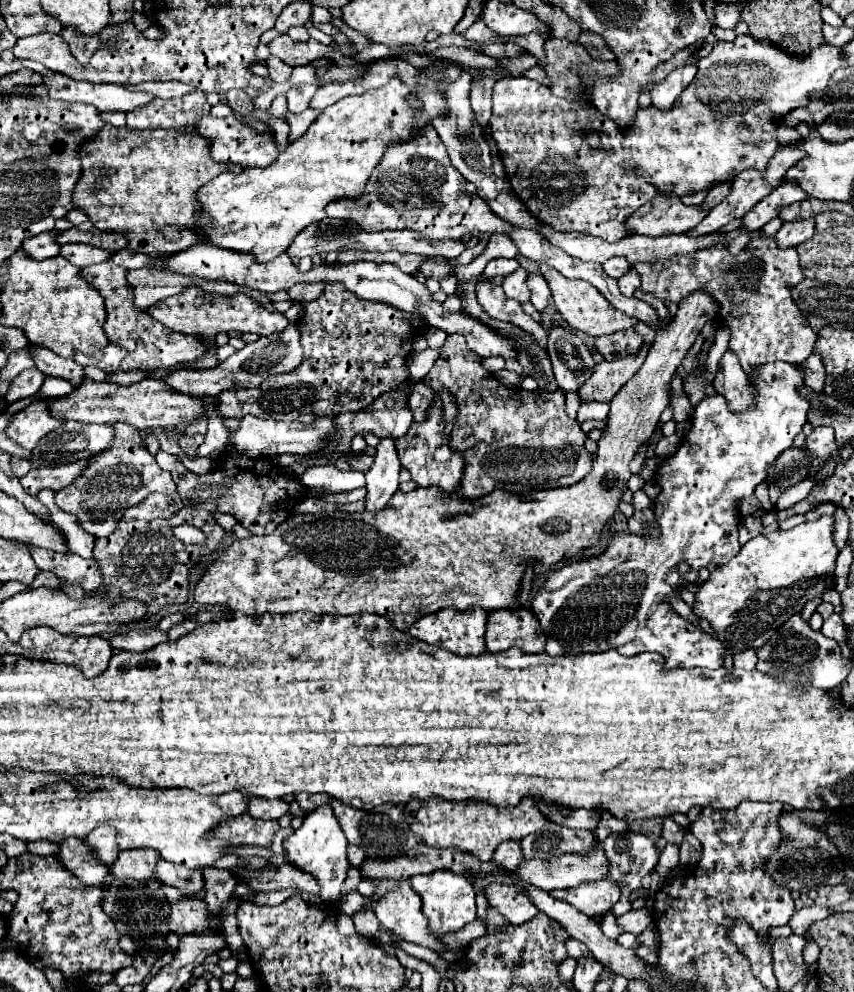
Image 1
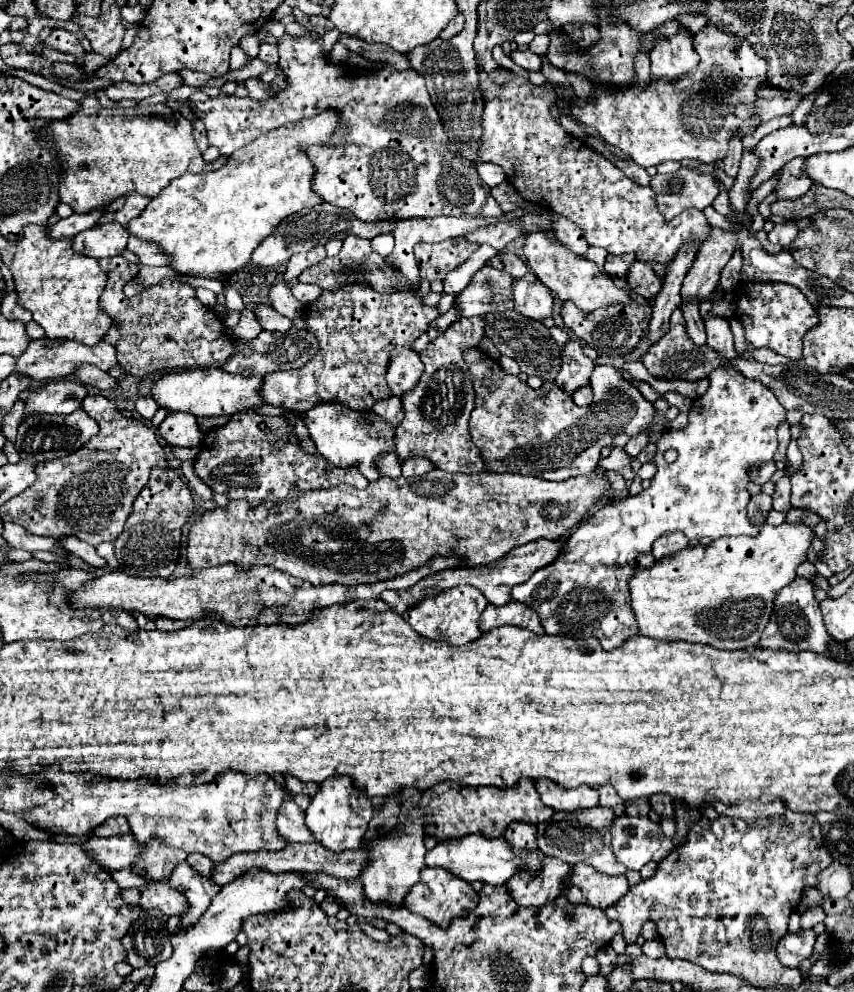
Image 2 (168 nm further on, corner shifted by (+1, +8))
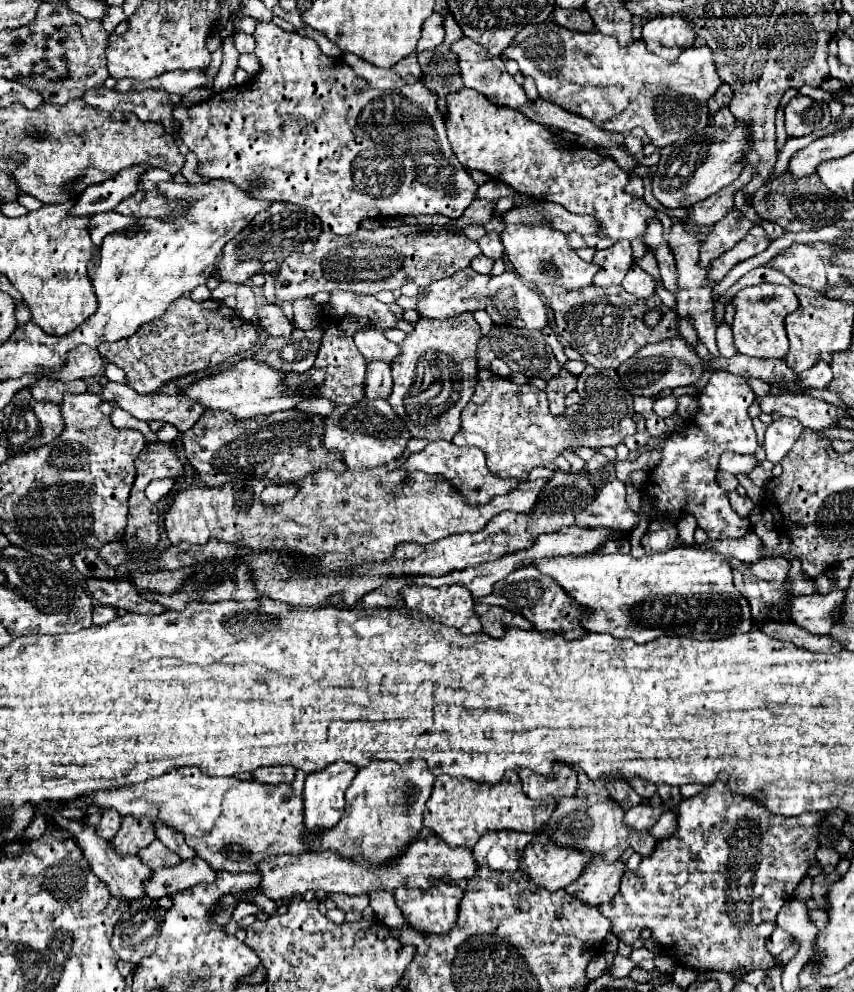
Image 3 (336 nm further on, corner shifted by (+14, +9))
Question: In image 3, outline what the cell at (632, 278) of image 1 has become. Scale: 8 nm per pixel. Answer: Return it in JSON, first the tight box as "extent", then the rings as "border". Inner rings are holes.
{"extent":[622,263,654,299],"border":[[[632,263],[632,267],[628,269],[624,281],[622,281],[622,287],[640,297],[640,299],[648,299],[654,295],[654,279],[652,275],[648,275],[644,269],[640,269],[636,263]]]}

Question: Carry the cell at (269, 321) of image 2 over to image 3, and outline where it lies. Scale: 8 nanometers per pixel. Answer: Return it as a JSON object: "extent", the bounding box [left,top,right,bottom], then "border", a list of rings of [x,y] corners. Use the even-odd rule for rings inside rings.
{"extent":[258,305,294,337],"border":[[[264,305],[258,311],[258,325],[268,333],[268,335],[280,335],[280,337],[288,337],[294,331],[294,325],[284,317],[284,313],[280,311],[278,305]]]}

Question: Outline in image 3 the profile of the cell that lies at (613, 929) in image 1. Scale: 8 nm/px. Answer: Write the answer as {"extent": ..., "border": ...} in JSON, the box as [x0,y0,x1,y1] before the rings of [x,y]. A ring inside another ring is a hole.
{"extent":[600,773,824,973],"border":[[[726,773],[720,775],[716,785],[704,787],[704,791],[700,791],[696,797],[684,799],[680,803],[676,833],[672,837],[664,839],[664,841],[658,841],[652,857],[644,857],[640,867],[636,869],[636,873],[634,871],[624,873],[622,883],[620,883],[620,891],[616,893],[616,897],[610,903],[600,905],[600,911],[602,911],[602,915],[606,915],[610,919],[612,933],[628,945],[632,945],[640,937],[642,929],[650,929],[654,941],[658,943],[660,953],[676,959],[678,965],[684,965],[684,967],[690,967],[690,969],[696,969],[696,971],[726,971],[726,973],[732,973],[732,971],[738,971],[738,969],[744,969],[744,967],[746,967],[748,973],[756,971],[756,969],[766,971],[774,965],[774,957],[766,951],[764,941],[776,929],[776,915],[782,909],[782,905],[786,903],[786,897],[790,899],[790,891],[794,891],[798,887],[798,883],[808,875],[808,869],[816,863],[816,857],[814,857],[814,853],[818,849],[816,835],[818,835],[818,823],[822,821],[824,815],[822,813],[804,813],[804,815],[798,815],[798,817],[772,815],[760,803],[756,803],[752,799],[746,799],[746,797],[740,797],[740,795],[728,793],[726,787],[724,787],[724,781],[726,781]]]}

